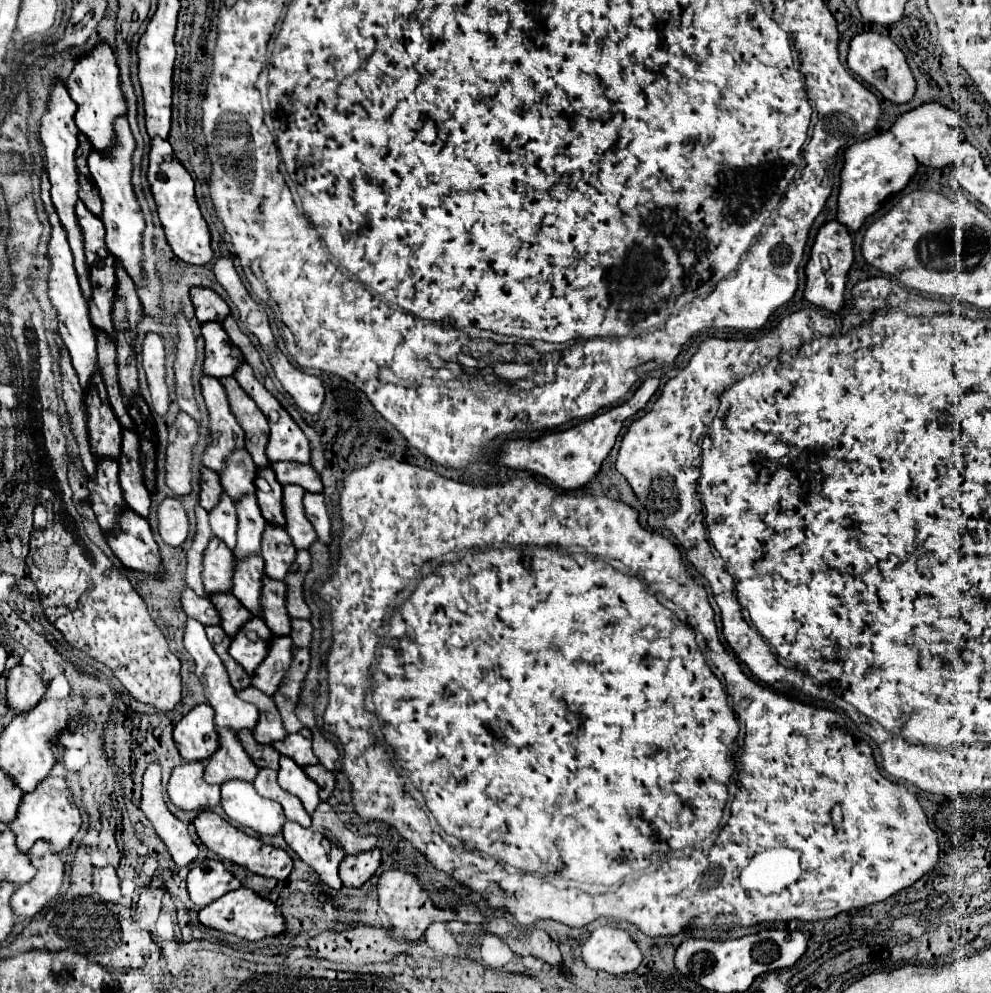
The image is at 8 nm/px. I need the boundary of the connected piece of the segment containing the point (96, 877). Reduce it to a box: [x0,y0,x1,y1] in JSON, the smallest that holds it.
[92,865,122,901]

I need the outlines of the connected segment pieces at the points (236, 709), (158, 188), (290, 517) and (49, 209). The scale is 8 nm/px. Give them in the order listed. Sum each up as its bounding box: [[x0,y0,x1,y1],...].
[[184,619,258,731],[148,137,212,265],[284,485,316,549],[40,171,98,389]]

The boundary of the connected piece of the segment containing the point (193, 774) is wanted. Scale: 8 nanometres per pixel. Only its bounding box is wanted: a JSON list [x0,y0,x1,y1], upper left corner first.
[168,761,220,811]

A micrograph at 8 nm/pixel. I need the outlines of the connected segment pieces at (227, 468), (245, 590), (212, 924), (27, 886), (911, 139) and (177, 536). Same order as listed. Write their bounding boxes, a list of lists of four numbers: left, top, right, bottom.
[[220,449,256,499],[232,555,264,615],[198,887,288,941],[10,841,64,917],[890,103,964,167],[158,499,188,547]]

